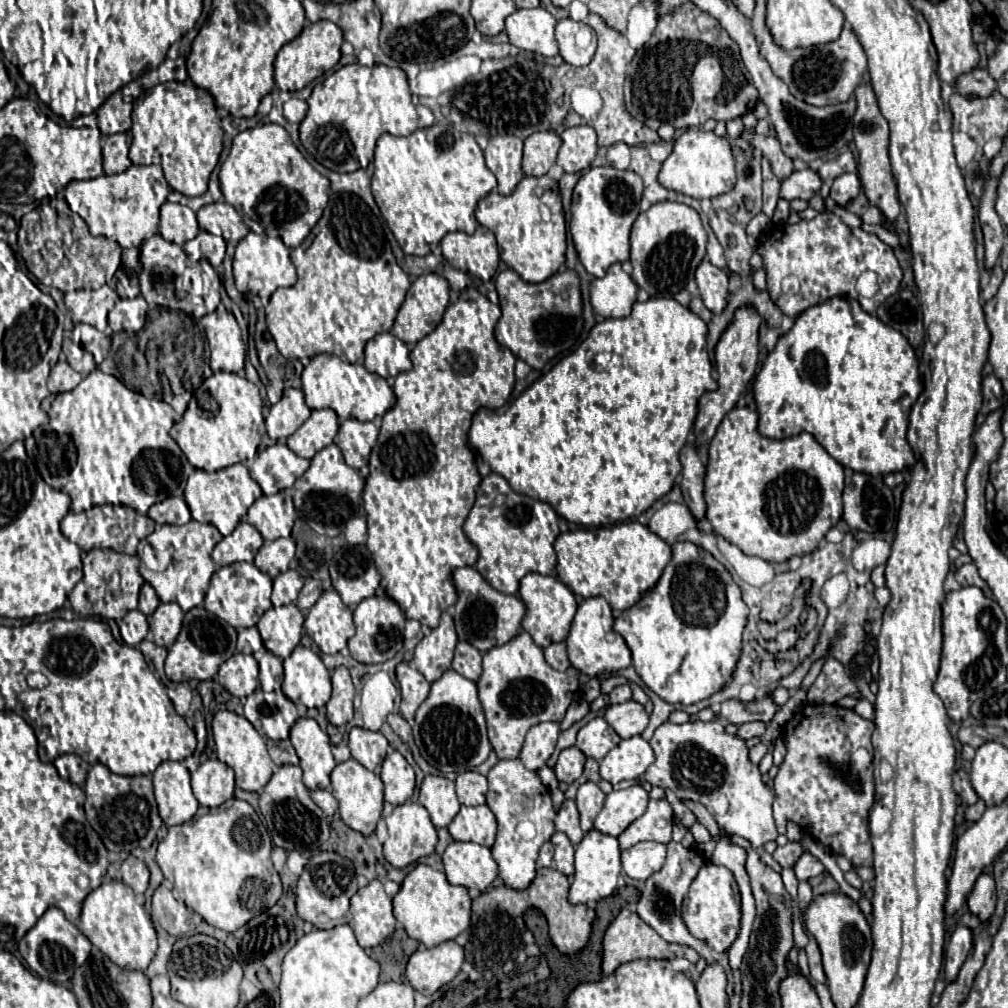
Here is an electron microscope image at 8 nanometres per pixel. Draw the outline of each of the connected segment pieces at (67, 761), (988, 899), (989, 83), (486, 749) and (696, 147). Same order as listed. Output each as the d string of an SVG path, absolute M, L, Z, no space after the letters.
M65 754L56 758L53 762L59 775L75 785L83 785L87 771L80 764L82 759L76 754Z
M981 874L967 898L967 906L983 922L991 918L991 914L995 912L995 904L997 904L995 880L989 874Z
M979 68L979 70L973 70L965 76L961 76L959 82L953 86L953 90L963 94L963 96L977 94L979 98L987 98L987 96L993 96L997 92L997 80L991 78L987 68Z
M445 670L445 674L431 684L427 700L415 714L413 738L421 756L443 774L459 774L483 764L491 752L491 744L487 738L483 706L477 698L477 686L455 670Z
M687 128L673 142L673 150L661 164L657 180L661 182L661 186L697 200L715 198L719 194L729 192L735 184L735 158L731 154L729 140L717 136L715 132L707 132L701 128Z

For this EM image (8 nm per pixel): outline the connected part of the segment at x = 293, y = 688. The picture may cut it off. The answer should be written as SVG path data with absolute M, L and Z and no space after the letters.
M297 646L289 658L283 660L285 678L282 691L291 702L305 704L307 708L321 708L331 696L329 670L321 658L305 646Z

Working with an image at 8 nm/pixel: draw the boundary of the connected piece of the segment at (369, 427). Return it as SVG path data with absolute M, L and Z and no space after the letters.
M349 418L341 422L339 434L335 438L335 444L341 448L345 462L359 470L361 466L367 466L371 448L377 442L377 426L373 422L359 422L355 418Z

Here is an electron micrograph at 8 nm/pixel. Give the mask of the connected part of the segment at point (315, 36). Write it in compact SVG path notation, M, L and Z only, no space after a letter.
M331 20L307 24L305 30L295 40L287 42L277 52L277 58L273 62L273 66L275 66L273 78L275 78L277 88L281 92L297 92L297 90L303 90L315 78L329 72L341 58L341 42L343 42L341 28L337 24L333 24Z

